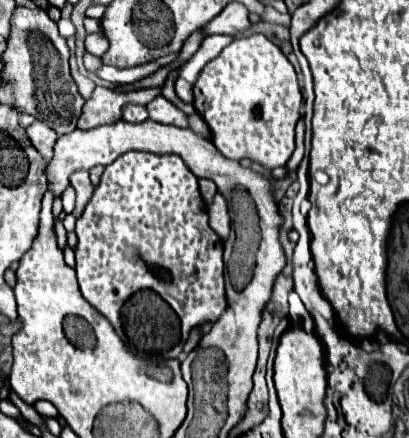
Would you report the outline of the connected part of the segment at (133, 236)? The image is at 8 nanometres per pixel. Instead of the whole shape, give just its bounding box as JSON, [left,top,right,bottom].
[76,151,226,361]

